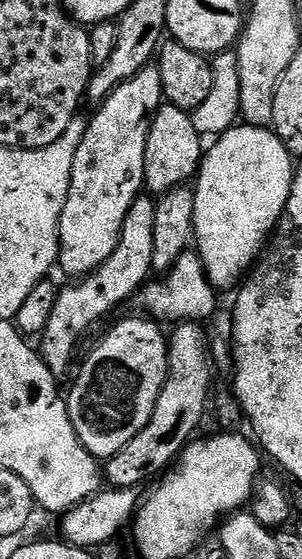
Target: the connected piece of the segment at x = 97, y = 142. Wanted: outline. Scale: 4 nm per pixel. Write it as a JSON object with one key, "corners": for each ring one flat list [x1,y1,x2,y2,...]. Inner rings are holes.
{"corners":[[148,67,118,85,96,108,95,118,90,118,73,159,69,195,59,220,57,265,71,279,82,279,100,269,119,246,125,215,144,188,145,143,151,119,163,100,158,68]]}

